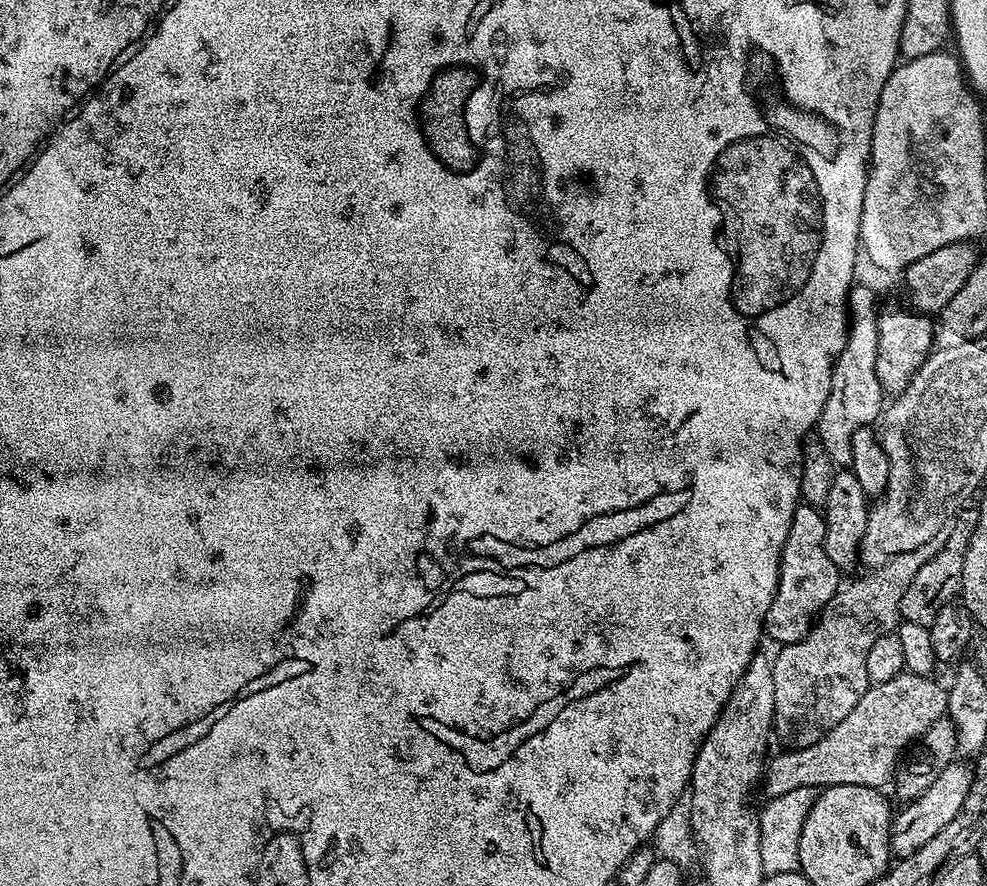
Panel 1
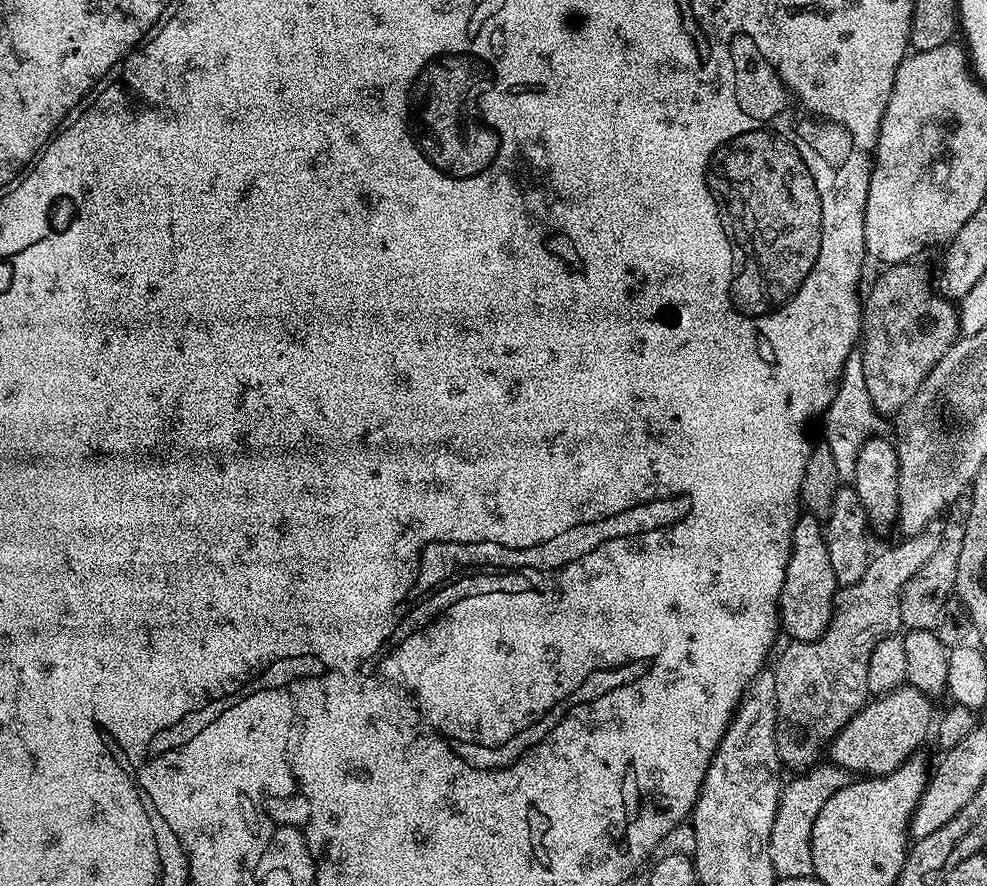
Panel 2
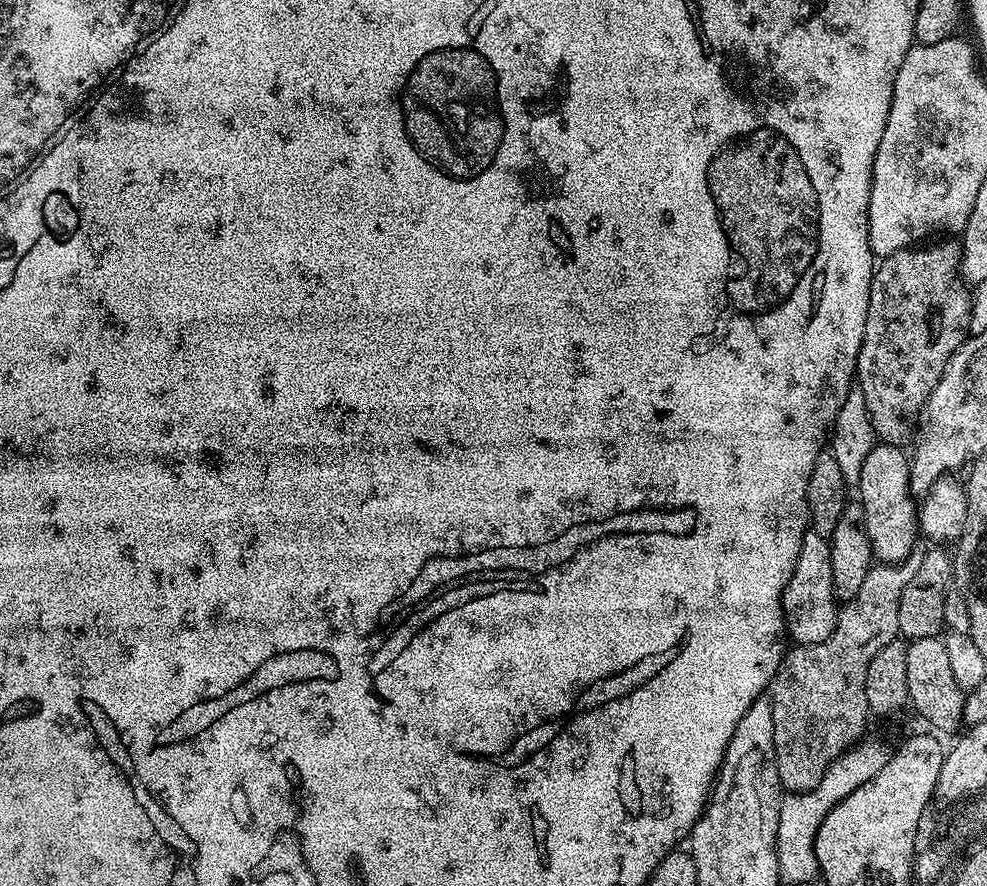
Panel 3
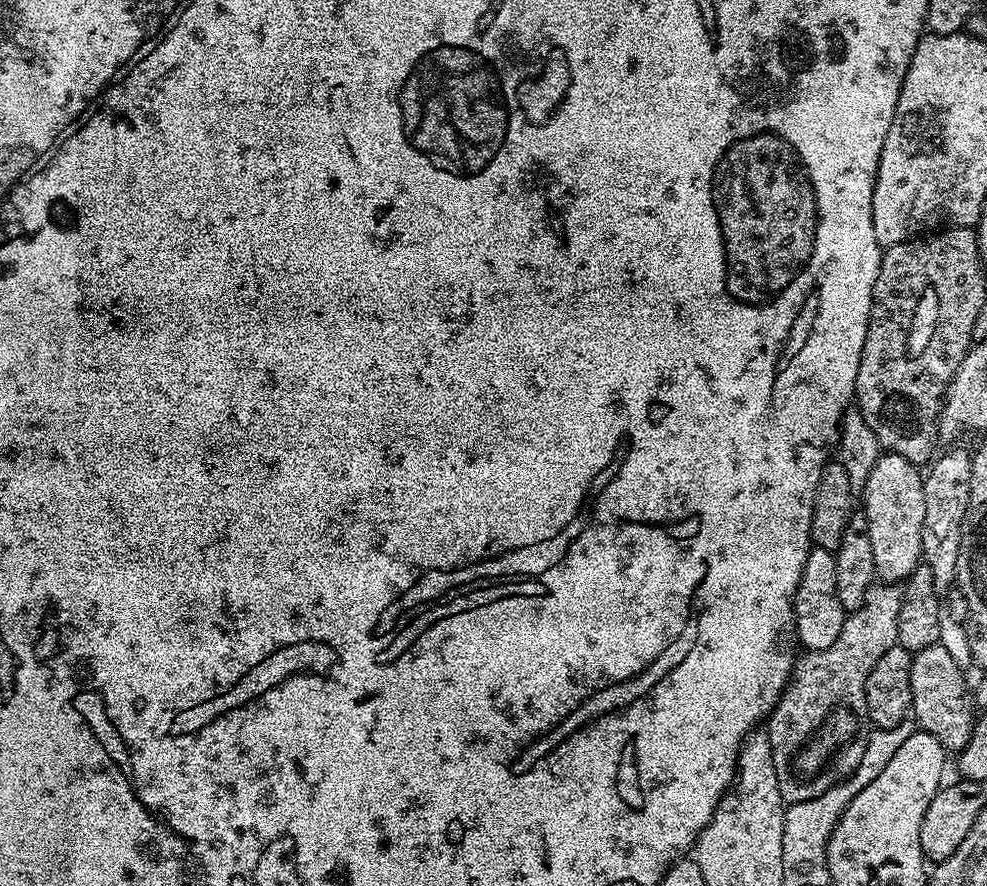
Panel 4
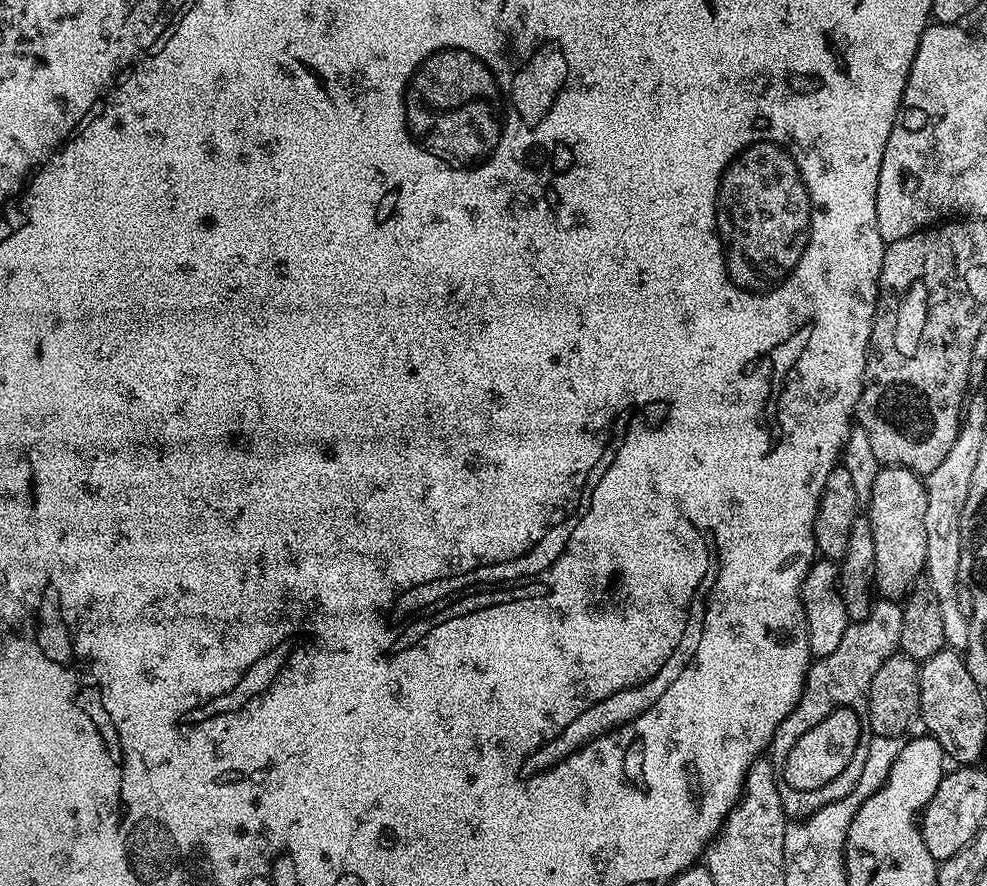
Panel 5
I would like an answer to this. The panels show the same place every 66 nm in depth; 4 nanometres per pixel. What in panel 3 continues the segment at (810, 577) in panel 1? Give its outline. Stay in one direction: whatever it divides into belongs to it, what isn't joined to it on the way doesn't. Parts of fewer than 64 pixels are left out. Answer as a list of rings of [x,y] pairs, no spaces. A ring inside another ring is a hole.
[[[809,531],[802,538],[802,550],[798,550],[798,562],[794,574],[784,591],[782,606],[784,622],[789,637],[793,636],[796,644],[817,644],[826,642],[834,634],[838,601],[834,591],[834,574],[830,571],[829,537]]]

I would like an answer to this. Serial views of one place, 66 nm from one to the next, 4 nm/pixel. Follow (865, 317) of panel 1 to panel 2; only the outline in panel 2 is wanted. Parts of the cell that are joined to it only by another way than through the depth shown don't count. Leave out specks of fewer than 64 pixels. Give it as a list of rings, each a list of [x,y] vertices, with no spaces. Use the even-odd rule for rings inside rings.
[[[854,350],[850,358],[846,358],[834,402],[830,402],[828,411],[822,417],[824,423],[822,443],[830,446],[830,455],[834,458],[841,481],[844,482],[851,482],[854,478],[854,469],[858,466],[858,452],[877,431],[878,413],[874,402],[870,400],[870,390],[866,390],[866,370],[862,368],[860,355],[859,351]]]

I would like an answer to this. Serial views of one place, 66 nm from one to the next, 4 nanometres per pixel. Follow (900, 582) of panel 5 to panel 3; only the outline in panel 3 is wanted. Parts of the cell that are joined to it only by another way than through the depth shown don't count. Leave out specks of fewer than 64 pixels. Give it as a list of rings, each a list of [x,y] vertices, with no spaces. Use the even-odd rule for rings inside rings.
[[[878,442],[862,466],[858,502],[864,511],[864,525],[870,534],[872,555],[882,564],[899,564],[917,547],[918,500],[910,486],[910,456],[899,444]]]

